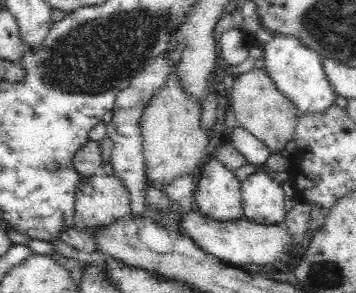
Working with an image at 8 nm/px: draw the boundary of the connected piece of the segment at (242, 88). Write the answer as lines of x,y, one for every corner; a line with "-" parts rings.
257,69
235,76
229,90
231,112
235,123
247,129
261,144
265,144
271,155
281,155
287,143
295,136
299,111
285,98
264,69

